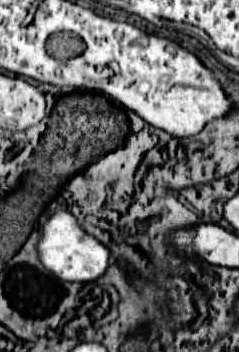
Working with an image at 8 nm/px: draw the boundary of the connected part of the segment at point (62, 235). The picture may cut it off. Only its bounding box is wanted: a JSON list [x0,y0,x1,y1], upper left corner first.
[36,207,110,282]

